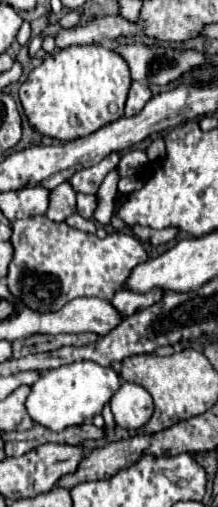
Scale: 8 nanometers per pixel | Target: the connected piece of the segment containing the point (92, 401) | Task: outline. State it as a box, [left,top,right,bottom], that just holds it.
[26,362,120,432]

